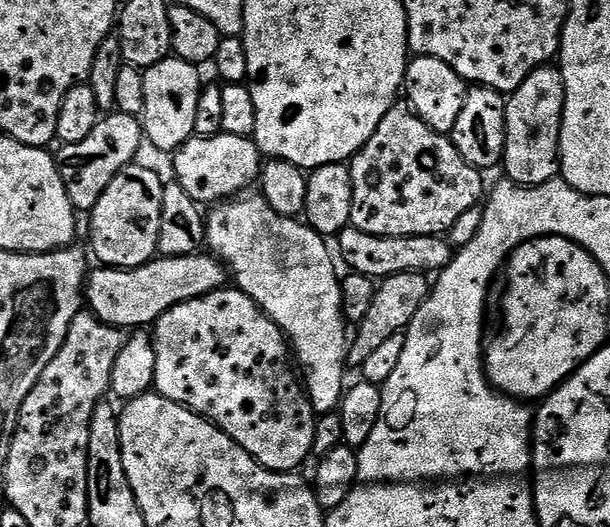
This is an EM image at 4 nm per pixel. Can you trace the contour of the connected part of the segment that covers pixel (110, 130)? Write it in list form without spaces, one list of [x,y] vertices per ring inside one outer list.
[[[108,113],[101,118],[98,125],[94,125],[94,133],[90,133],[90,137],[85,137],[77,143],[65,143],[59,148],[60,155],[55,156],[56,168],[60,170],[60,176],[66,185],[66,193],[77,212],[91,212],[98,197],[102,197],[102,193],[106,193],[110,181],[114,181],[114,177],[118,177],[118,173],[123,167],[133,166],[135,159],[132,158],[139,153],[140,143],[142,144],[142,123],[137,116]]]

